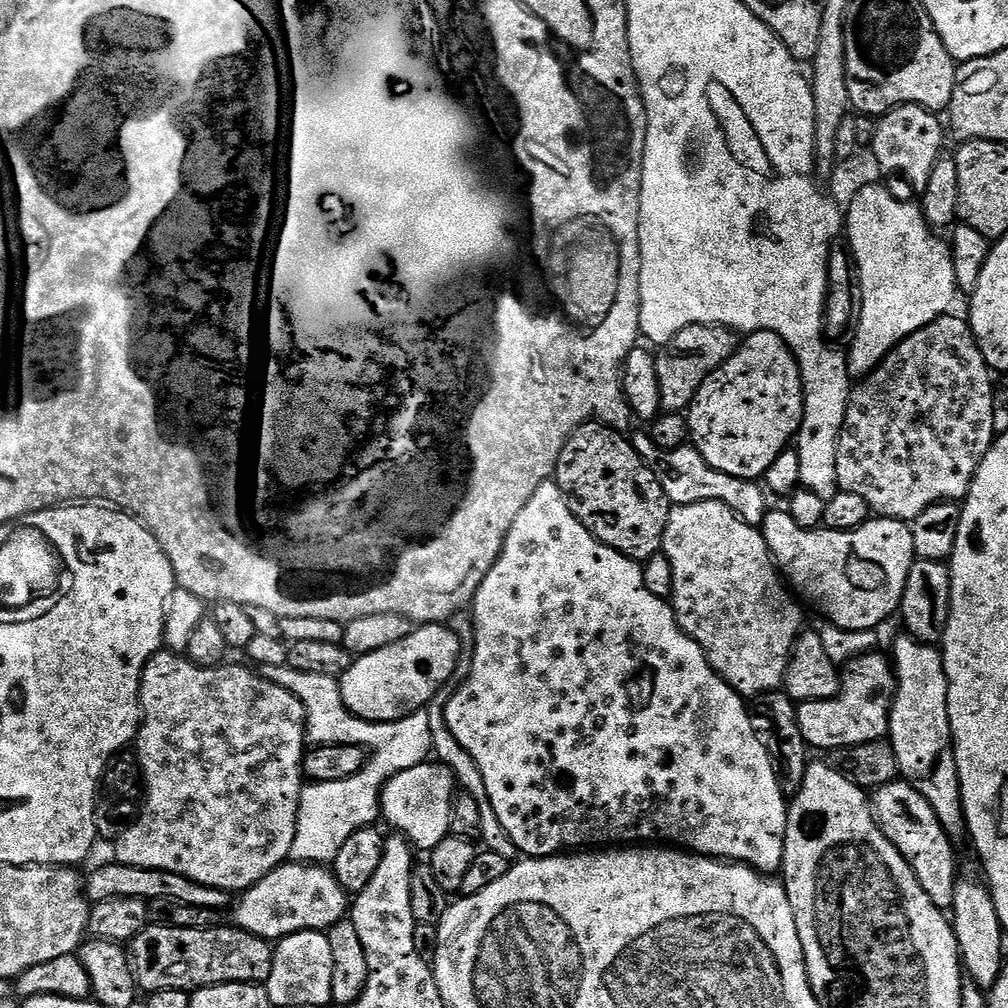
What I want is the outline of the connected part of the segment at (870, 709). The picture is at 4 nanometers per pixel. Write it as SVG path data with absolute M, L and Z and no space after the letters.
M880 650L863 652L843 669L839 694L829 700L806 700L797 707L798 730L802 730L802 738L812 750L835 750L883 740L888 735L895 697L896 670L891 659Z

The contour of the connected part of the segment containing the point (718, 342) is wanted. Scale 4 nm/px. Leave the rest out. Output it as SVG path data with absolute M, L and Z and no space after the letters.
M695 324L682 330L664 353L656 356L656 373L660 382L660 399L665 405L684 410L691 405L704 379L736 353L738 336L731 328L711 324Z

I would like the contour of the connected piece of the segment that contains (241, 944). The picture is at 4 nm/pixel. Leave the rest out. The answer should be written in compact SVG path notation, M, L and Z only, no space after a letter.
M152 922L130 942L132 973L136 976L137 989L145 993L161 992L177 988L188 992L198 988L209 988L215 984L242 982L243 984L264 984L270 978L273 945L249 932L243 932L235 926L217 926L215 928L176 928L167 922Z

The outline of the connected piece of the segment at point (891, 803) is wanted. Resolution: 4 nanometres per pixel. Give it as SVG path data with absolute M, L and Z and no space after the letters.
M897 778L891 784L883 784L871 793L870 803L876 822L886 834L890 843L906 858L906 862L914 870L922 890L930 894L930 902L945 910L951 909L954 902L954 890L958 873L956 873L956 852L954 841L942 830L934 810L930 810L930 802L914 790L903 779Z

